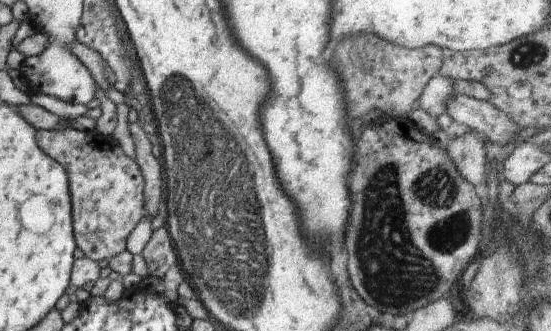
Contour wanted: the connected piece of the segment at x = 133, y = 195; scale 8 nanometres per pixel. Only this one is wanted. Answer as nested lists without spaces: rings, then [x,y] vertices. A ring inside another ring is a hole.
[[[39,129],[35,133],[37,143],[51,159],[59,161],[67,173],[71,175],[71,199],[73,199],[73,221],[75,221],[75,245],[79,247],[85,257],[99,262],[111,259],[126,249],[127,237],[145,214],[145,199],[143,189],[145,180],[139,171],[136,161],[123,152],[123,149],[111,135],[102,135],[95,130],[75,129]]]

